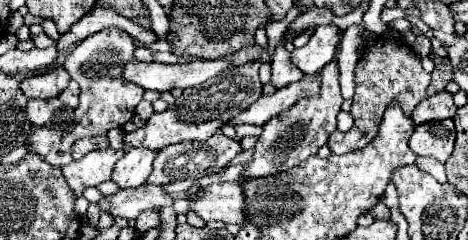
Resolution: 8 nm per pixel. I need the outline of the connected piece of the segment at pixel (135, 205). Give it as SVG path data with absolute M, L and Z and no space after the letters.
M142 185L138 189L120 189L114 195L102 197L98 207L100 213L110 213L114 217L124 217L124 219L134 219L138 213L144 209L156 209L156 207L166 207L172 205L172 197L168 197L162 187L156 185Z

